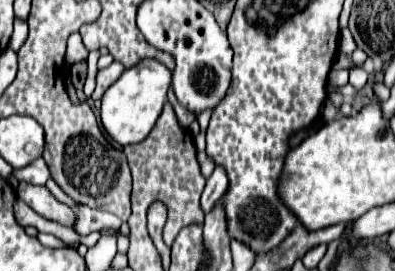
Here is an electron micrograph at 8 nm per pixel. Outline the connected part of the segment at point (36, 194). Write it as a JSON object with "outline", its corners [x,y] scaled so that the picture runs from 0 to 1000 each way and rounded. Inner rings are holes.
{"outline":[[[48,675],[43,720],[78,771],[89,771],[99,793],[185,838],[185,823],[190,823],[185,771],[170,764],[170,756],[159,756],[154,742],[144,742],[119,690],[94,690],[94,683],[78,683],[78,675]]]}

